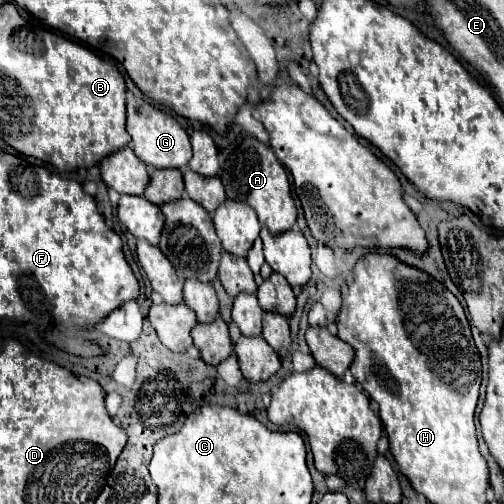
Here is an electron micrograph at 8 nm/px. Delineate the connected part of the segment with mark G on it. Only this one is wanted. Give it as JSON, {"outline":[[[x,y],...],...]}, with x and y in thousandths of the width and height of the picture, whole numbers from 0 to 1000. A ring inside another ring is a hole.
{"outline":[[[262,190],[254,198],[250,258],[262,274],[262,282],[258,282],[262,298],[286,325],[294,325],[302,333],[369,333],[373,329],[373,321],[381,313],[377,270],[337,226],[306,214],[298,202],[270,194],[270,190]]]}

